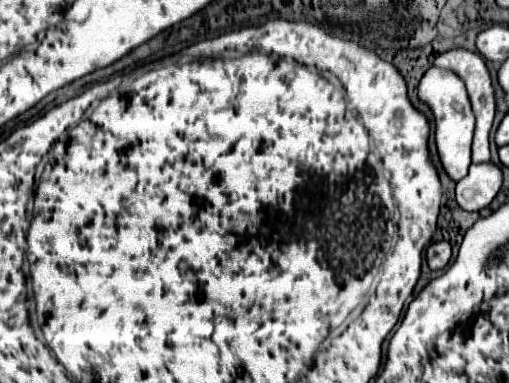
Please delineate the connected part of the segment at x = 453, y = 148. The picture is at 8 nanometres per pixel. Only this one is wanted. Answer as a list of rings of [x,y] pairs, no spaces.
[[[431,66],[419,82],[419,98],[433,110],[433,116],[437,122],[435,142],[437,142],[439,158],[449,178],[457,182],[463,176],[467,176],[467,168],[471,164],[471,140],[473,140],[473,128],[475,128],[475,116],[467,98],[465,84],[453,70]]]

